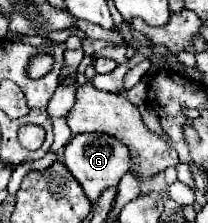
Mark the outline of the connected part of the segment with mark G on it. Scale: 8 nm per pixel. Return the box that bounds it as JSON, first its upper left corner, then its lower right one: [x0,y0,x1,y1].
[62,133,132,203]

